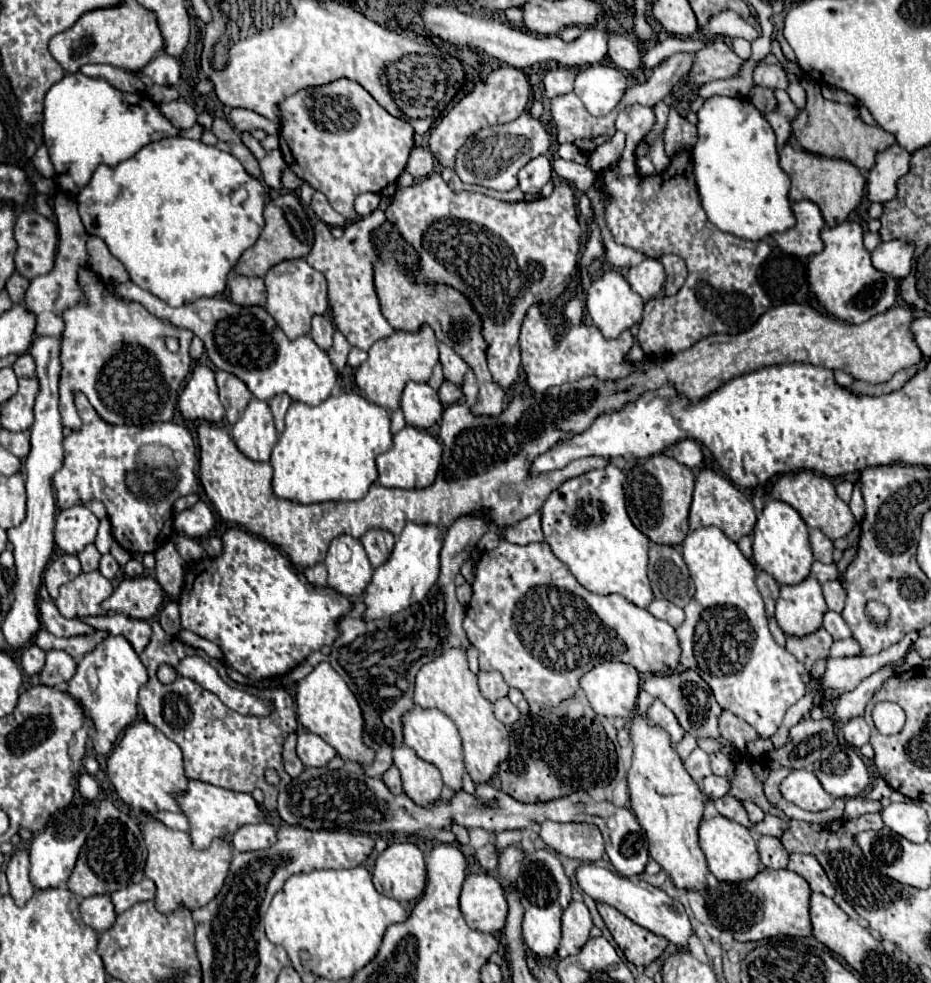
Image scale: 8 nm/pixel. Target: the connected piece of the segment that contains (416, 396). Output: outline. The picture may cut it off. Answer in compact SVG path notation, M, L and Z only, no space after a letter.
M409 381L401 395L401 409L405 423L417 429L429 429L441 419L443 407L437 397L437 391L427 383Z

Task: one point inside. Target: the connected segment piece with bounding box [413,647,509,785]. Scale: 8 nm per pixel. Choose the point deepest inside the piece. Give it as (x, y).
(447, 684)

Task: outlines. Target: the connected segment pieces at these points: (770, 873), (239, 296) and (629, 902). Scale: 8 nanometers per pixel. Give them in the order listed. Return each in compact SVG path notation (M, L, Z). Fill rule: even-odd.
M761 869L753 879L741 883L719 883L717 887L707 887L705 907L709 911L711 923L729 931L737 941L759 941L765 937L791 935L807 937L811 935L809 919L809 883L789 869Z
M235 271L227 279L229 293L237 305L265 305L265 285L261 277L245 277Z
M595 863L579 865L575 869L575 879L577 879L577 885L595 901L607 903L607 905L619 909L623 915L627 915L637 925L653 931L655 935L661 935L675 945L687 947L687 937L693 933L689 917L685 915L683 905L679 901L671 899L665 891L661 891L661 889L657 889L657 887L653 887L653 885L649 885L637 877L633 877L633 879L621 877L621 875L613 873L611 869L599 867Z

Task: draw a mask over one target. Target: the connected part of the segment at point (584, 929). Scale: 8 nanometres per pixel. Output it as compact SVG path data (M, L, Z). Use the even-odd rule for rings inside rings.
M573 899L569 907L563 911L561 923L563 923L563 937L561 937L561 945L557 953L563 959L567 955L575 955L585 945L585 941L589 939L593 921L591 921L587 905L579 899Z

